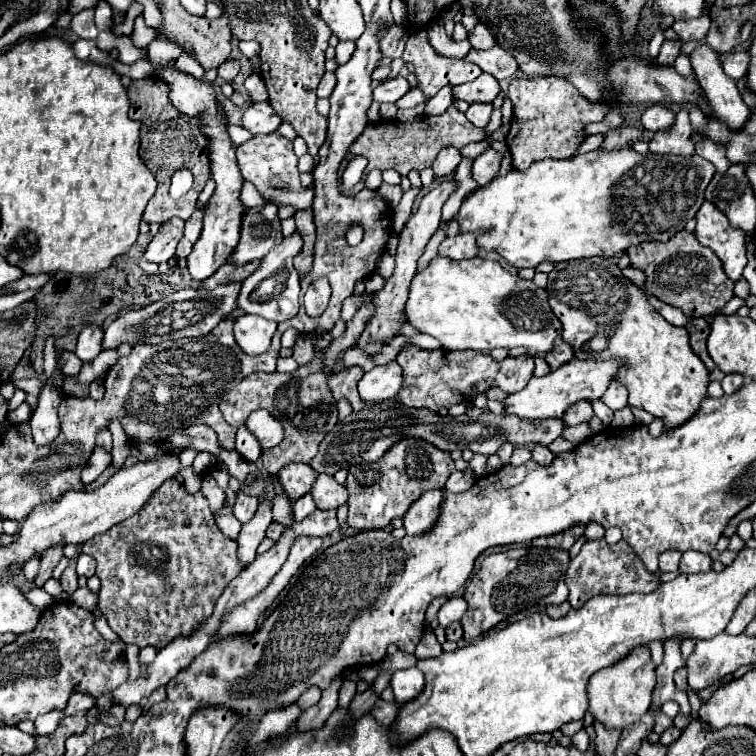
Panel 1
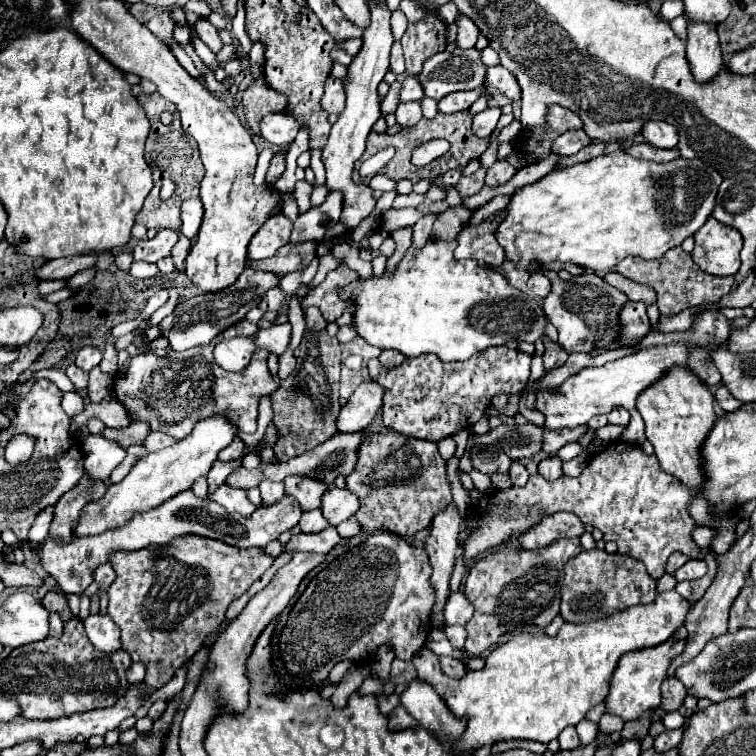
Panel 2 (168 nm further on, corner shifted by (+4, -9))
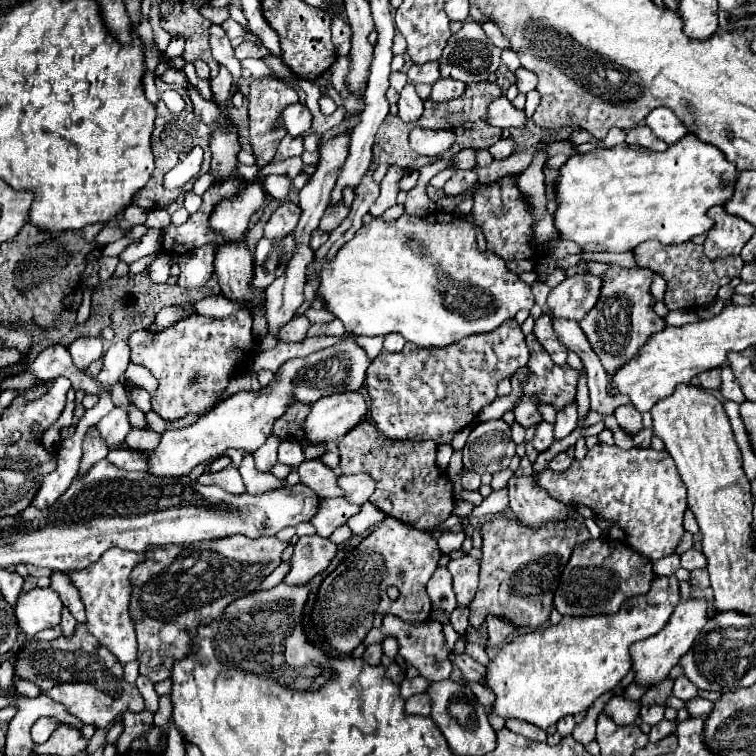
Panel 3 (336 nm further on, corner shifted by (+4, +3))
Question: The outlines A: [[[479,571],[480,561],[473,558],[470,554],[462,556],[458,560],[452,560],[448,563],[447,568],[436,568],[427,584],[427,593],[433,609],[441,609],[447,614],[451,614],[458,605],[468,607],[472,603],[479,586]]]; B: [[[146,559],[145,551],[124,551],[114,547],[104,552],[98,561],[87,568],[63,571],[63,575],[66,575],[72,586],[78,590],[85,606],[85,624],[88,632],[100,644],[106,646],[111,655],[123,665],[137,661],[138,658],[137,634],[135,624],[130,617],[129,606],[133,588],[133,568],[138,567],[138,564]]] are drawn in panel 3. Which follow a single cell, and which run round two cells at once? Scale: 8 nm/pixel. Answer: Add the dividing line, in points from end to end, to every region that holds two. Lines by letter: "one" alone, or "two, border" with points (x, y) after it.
A: two, border (447, 566), (447, 570), (452, 578), (455, 598), (459, 604)
B: one

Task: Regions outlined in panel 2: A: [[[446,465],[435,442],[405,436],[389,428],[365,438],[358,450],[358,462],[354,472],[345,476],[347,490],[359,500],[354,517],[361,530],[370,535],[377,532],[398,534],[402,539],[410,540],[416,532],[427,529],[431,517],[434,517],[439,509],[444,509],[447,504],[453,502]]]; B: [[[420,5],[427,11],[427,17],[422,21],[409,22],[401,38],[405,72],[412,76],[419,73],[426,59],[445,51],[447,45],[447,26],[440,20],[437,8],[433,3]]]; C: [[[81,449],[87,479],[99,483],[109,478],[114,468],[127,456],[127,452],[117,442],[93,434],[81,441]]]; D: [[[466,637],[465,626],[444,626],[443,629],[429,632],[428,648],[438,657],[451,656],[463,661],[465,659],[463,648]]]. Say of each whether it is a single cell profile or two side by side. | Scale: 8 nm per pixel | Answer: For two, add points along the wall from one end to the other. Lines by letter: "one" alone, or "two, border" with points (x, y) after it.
A: one
B: one
C: one
D: two, border (443, 629), (445, 637), (457, 649), (462, 650)

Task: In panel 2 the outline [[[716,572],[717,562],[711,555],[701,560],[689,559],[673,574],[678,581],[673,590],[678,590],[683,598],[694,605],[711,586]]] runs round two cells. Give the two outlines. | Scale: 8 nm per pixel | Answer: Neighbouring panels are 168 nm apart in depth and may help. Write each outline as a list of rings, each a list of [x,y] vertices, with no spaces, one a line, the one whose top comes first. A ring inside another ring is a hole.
[[[708,555],[705,558],[705,561],[707,562],[707,571],[705,576],[695,580],[678,582],[673,589],[678,590],[680,595],[690,601],[693,605],[696,601],[700,600],[702,596],[704,596],[706,590],[708,590],[708,587],[711,586],[714,578],[716,577],[717,562],[715,562],[715,558]]]
[[[689,559],[686,564],[683,564],[676,570],[675,576],[678,582],[695,580],[706,575],[707,562],[705,559]]]

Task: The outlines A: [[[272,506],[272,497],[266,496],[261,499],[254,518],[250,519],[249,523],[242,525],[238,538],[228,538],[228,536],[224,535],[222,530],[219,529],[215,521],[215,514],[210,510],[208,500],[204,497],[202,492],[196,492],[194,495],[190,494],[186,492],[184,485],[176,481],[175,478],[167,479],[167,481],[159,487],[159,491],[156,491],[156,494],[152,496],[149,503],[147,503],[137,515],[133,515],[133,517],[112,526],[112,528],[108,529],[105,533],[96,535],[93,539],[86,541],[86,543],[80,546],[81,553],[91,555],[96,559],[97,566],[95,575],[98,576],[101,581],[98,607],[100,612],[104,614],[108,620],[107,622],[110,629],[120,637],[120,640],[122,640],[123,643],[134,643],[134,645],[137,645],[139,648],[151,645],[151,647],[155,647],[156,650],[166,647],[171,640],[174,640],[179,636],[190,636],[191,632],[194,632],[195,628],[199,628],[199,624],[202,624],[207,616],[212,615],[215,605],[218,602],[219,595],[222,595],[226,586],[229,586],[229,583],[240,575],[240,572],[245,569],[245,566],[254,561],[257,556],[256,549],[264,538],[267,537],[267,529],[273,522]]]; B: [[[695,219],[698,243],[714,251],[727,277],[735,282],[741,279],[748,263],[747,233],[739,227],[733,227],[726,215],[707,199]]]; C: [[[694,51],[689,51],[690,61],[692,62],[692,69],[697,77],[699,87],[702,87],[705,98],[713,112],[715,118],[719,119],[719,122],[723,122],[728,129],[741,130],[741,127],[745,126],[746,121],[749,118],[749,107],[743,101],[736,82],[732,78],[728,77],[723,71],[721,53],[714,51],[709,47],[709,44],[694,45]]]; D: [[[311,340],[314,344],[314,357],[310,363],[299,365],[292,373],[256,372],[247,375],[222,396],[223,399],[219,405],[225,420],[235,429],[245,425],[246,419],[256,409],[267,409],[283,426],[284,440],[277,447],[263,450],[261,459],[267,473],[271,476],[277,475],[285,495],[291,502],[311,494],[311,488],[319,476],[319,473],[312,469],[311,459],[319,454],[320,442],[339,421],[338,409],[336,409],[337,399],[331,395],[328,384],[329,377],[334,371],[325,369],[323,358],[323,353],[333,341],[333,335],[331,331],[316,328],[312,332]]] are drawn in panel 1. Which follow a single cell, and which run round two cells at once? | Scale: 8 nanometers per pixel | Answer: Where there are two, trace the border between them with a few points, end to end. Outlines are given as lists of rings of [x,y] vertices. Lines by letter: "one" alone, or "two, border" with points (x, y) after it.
A: two, border (234, 540), (237, 542), (237, 558), (245, 565)
B: one
C: one
D: two, border (310, 464), (300, 461), (288, 462), (276, 474)

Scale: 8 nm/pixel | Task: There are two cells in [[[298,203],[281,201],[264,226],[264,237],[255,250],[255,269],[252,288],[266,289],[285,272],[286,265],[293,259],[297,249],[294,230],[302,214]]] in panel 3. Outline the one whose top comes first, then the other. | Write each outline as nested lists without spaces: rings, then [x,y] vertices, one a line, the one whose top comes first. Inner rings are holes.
[[[281,201],[280,207],[273,212],[268,223],[264,226],[264,237],[275,238],[284,237],[291,234],[296,229],[302,210],[298,203]]]
[[[294,234],[284,237],[262,237],[255,250],[255,269],[252,288],[266,289],[285,272],[286,265],[293,259],[297,249]]]

